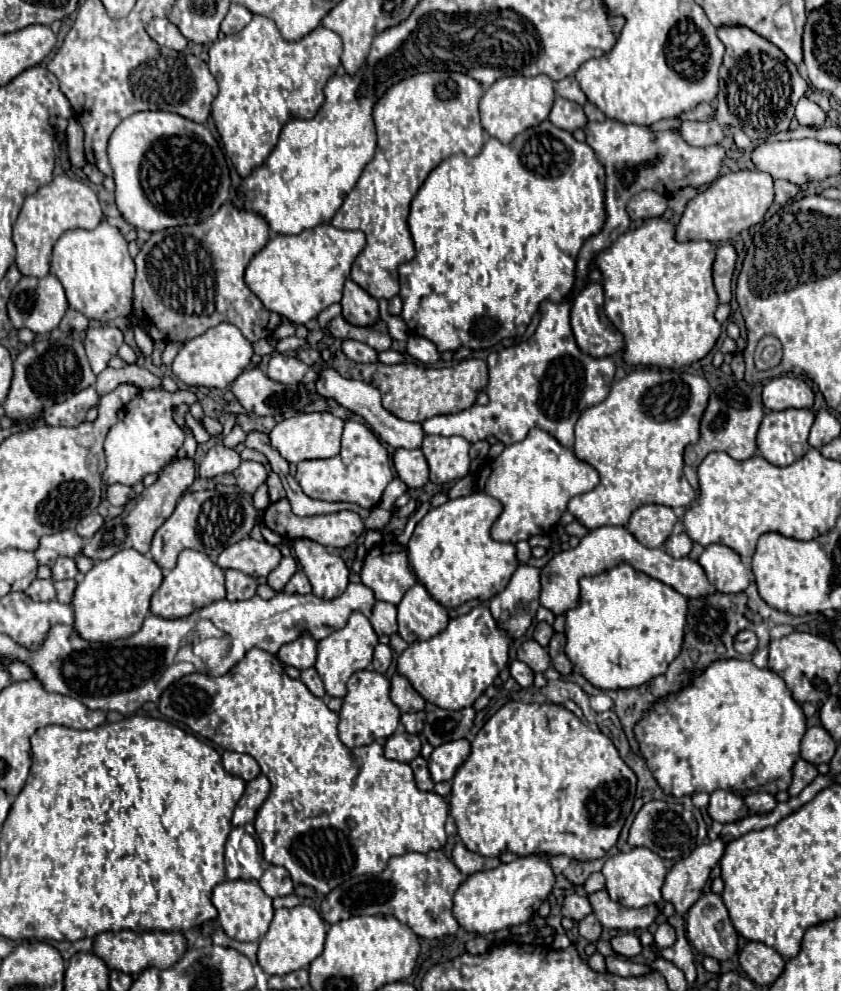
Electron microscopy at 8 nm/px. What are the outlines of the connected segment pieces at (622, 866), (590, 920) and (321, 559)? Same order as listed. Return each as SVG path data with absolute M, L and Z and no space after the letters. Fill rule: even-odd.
M635 847L629 853L617 853L607 859L603 867L603 875L607 877L607 893L617 903L625 907L645 907L651 903L661 903L661 887L667 875L663 859L655 855L651 849Z
M593 913L587 915L583 921L579 921L579 933L587 941L597 941L601 937L601 931L603 931L603 927L601 927L601 923L597 921L597 917Z
M297 539L293 547L297 561L309 577L309 583L317 597L333 599L347 589L349 569L339 555L333 555L329 549L311 539Z

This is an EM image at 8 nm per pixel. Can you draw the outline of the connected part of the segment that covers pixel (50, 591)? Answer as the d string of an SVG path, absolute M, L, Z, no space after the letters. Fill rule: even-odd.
M35 579L27 591L25 591L33 601L49 601L49 599L55 599L55 587L53 587L53 581L47 581L47 579Z

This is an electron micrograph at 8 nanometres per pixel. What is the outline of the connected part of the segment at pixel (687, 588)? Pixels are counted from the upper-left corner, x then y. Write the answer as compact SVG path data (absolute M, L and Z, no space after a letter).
M605 525L605 527L589 531L579 541L577 547L571 547L567 551L553 555L553 559L545 567L541 567L541 593L539 593L541 607L549 609L553 615L565 615L571 607L579 605L579 579L581 577L599 575L619 563L629 563L637 571L643 571L657 581L663 581L665 585L673 587L685 597L705 597L709 593L715 593L715 589L707 581L697 561L691 561L689 557L675 559L661 549L649 549L641 545L625 527Z

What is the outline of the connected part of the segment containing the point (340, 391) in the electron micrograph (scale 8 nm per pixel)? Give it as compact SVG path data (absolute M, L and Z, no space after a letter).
M325 369L319 375L317 381L317 393L323 397L333 397L339 405L343 405L345 409L353 411L355 415L359 415L369 427L371 431L387 445L391 447L405 447L405 449L417 449L423 443L423 427L421 423L411 423L411 421L403 421L395 415L391 415L387 409L383 409L381 405L381 395L375 387L363 383L363 381L351 381L351 379L343 379L335 369Z

